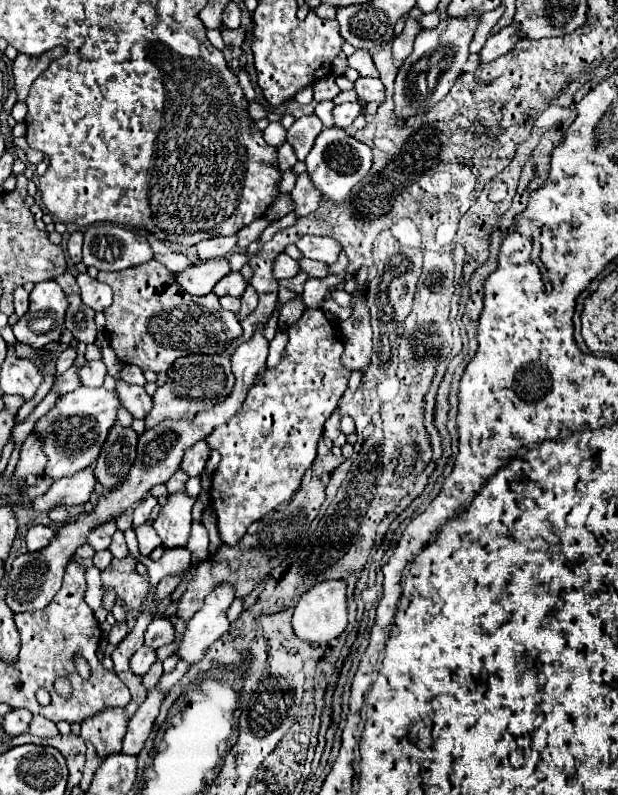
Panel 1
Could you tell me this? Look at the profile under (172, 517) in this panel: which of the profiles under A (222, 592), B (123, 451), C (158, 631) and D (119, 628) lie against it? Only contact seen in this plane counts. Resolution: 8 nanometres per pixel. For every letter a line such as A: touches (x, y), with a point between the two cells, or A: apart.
A: apart
B: apart
C: apart
D: apart

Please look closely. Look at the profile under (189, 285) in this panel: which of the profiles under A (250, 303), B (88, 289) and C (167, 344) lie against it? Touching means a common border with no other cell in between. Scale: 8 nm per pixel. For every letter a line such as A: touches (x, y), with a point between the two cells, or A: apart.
A: apart
B: apart
C: touches (187, 291)

